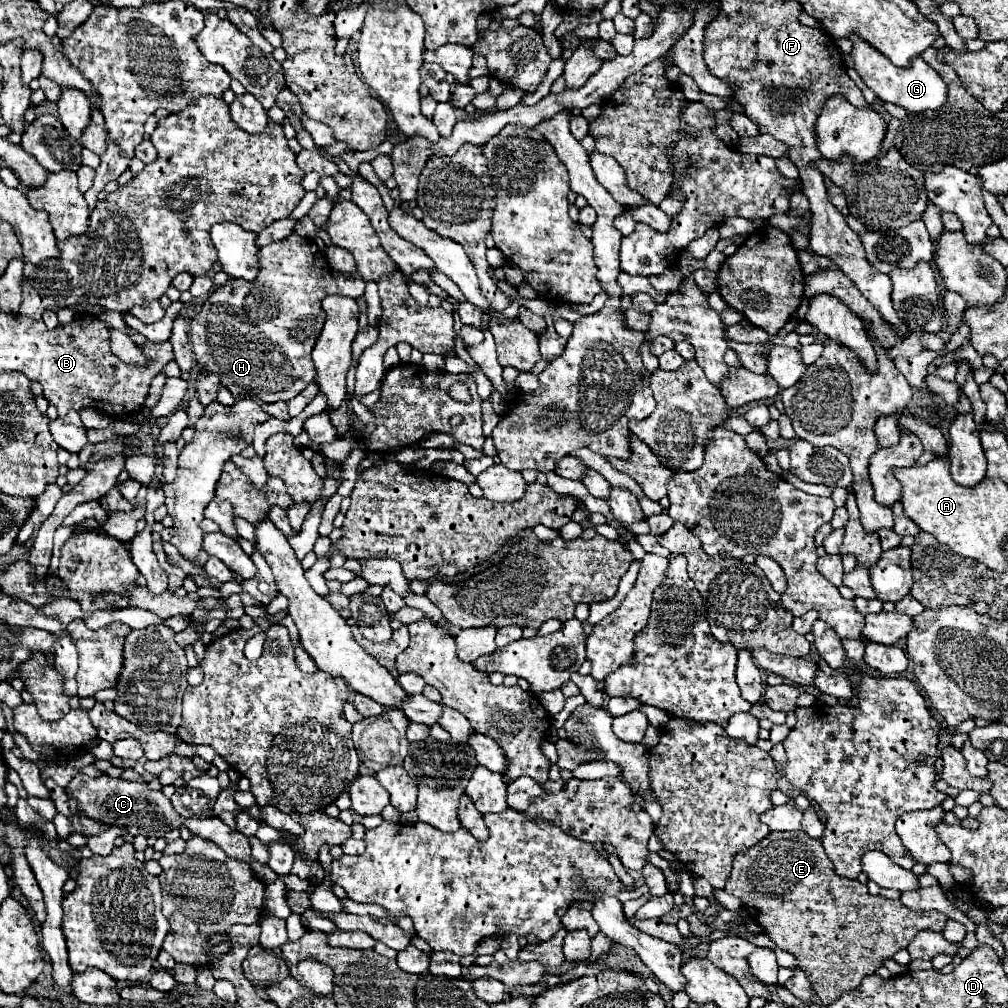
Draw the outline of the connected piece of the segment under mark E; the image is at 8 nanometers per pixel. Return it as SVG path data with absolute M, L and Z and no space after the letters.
M771 832L767 838L751 846L747 852L737 854L733 860L733 872L725 890L743 902L749 918L763 928L765 934L785 952L799 960L801 970L811 982L815 996L827 1006L833 1004L843 992L861 984L861 978L881 968L883 958L891 958L897 950L907 948L911 938L921 930L941 932L947 916L937 910L915 912L903 906L899 900L887 900L883 896L871 896L867 886L859 880L841 878L833 870L833 862L827 858L821 840L809 838L809 834L797 832Z

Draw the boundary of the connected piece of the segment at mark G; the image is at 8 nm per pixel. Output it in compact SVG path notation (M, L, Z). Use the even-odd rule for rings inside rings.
M851 34L847 36L853 42L853 62L855 62L855 70L861 76L861 80L867 84L867 88L871 88L875 92L875 96L883 102L893 102L901 108L905 108L907 112L925 112L925 110L937 110L945 104L947 100L947 84L941 80L941 76L921 58L913 58L913 66L907 68L897 68L893 66L881 52L877 52L873 46L869 46L869 42L861 40L859 34Z

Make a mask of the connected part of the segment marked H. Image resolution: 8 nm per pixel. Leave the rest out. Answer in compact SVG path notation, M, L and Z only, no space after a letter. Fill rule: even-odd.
M291 234L281 242L273 242L259 250L259 274L253 282L231 280L223 286L217 286L211 296L205 300L201 312L191 320L191 344L197 362L197 370L209 370L219 374L221 384L237 398L261 400L267 404L287 402L295 398L307 384L315 382L315 366L311 362L311 350L321 334L325 312L321 308L321 300L329 294L345 294L345 286L349 286L347 276L337 274L325 262L323 252L319 252L315 240L301 238L299 234ZM335 282L339 284L339 292L335 290Z

